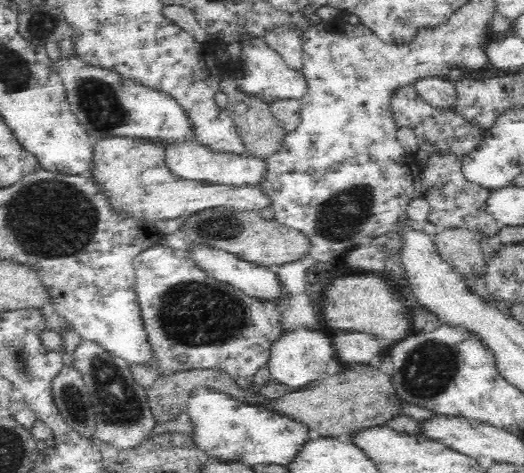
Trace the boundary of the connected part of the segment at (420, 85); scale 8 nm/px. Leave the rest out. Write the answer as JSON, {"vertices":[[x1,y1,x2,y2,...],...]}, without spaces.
{"vertices":[[425,78,413,84,419,96,435,108,453,109,459,102,455,81,441,78]]}

